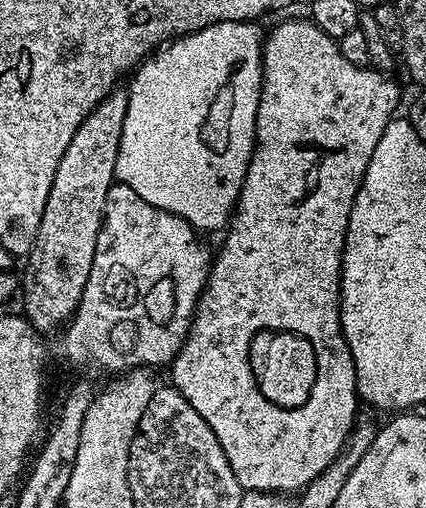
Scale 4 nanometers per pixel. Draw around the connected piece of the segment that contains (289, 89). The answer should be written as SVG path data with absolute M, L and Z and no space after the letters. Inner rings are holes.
M304 20L300 24L299 30L278 30L275 32L274 38L265 43L262 73L263 88L258 105L258 128L255 134L255 154L258 160L254 164L254 171L250 173L250 178L244 180L242 191L238 197L236 217L228 226L231 238L223 244L222 251L219 254L217 251L216 259L211 267L210 280L200 299L200 305L196 311L197 317L192 323L190 336L172 368L178 373L174 378L173 385L188 400L188 404L192 404L192 408L196 408L196 412L200 412L200 416L216 436L216 440L220 444L228 464L231 465L236 480L242 486L243 491L246 492L304 491L310 482L316 480L316 476L320 476L320 472L324 472L338 459L343 446L346 445L346 439L349 438L350 431L354 429L354 423L359 417L358 377L354 371L354 357L348 348L346 337L342 334L342 308L340 303L342 300L342 253L346 250L346 233L352 216L353 202L356 200L357 192L361 187L362 178L310 178L310 162L318 162L318 160L370 161L376 149L376 144L379 143L380 136L384 133L385 126L399 113L398 101L401 100L402 94L398 91L396 83L381 82L378 79L380 74L377 69L353 66L350 62L344 60L343 55L336 56L336 52L330 60L310 60L310 138L302 138L302 50L310 50L310 25L309 21ZM284 328L302 330L303 338L306 338L315 350L316 360L315 386L311 390L310 399L302 406L292 410L275 406L259 392L257 384L254 383L254 373L250 367L251 347L254 345L255 338L263 332L281 332Z

